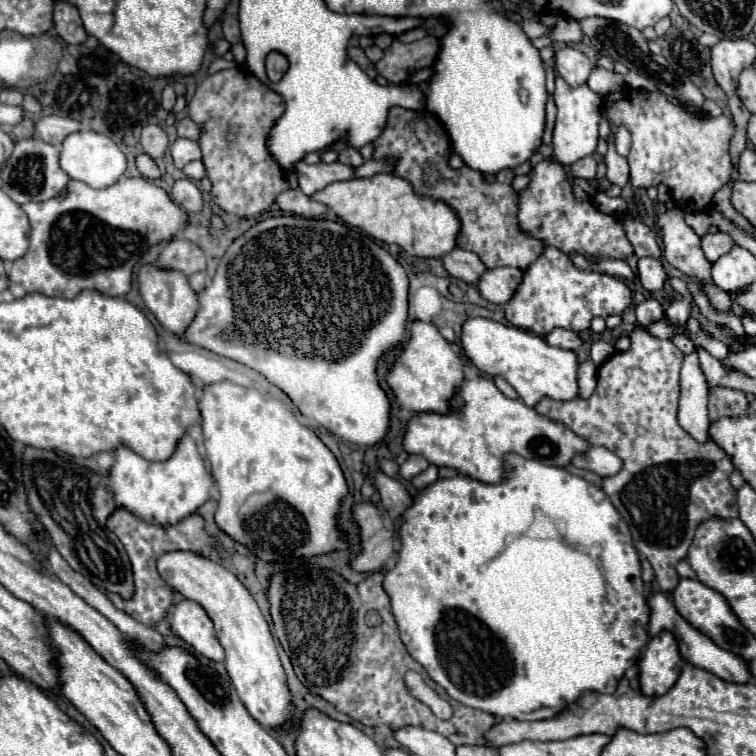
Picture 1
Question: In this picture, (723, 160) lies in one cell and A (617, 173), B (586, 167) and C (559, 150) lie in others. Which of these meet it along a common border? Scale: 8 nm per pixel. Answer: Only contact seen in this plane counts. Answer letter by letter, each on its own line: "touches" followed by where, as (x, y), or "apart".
A: touches (628, 168)
B: apart
C: touches (603, 105)

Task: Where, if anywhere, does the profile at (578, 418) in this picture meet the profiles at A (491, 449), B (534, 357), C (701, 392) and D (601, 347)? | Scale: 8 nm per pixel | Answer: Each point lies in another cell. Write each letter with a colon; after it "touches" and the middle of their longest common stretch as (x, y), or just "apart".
A: touches (564, 424)
B: touches (555, 399)
C: touches (678, 408)
D: touches (607, 359)

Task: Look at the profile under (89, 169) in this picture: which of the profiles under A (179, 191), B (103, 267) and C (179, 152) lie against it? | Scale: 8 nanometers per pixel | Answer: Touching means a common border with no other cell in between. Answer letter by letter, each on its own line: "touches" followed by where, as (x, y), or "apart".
A: apart
B: touches (94, 187)
C: apart

